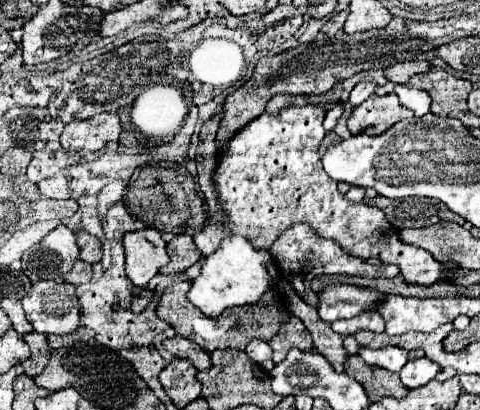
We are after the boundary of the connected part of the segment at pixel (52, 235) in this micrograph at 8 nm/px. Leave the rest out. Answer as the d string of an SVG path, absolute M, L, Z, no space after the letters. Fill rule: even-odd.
M58 225L38 245L22 255L22 271L30 281L62 279L72 269L80 255L76 235L66 225Z

